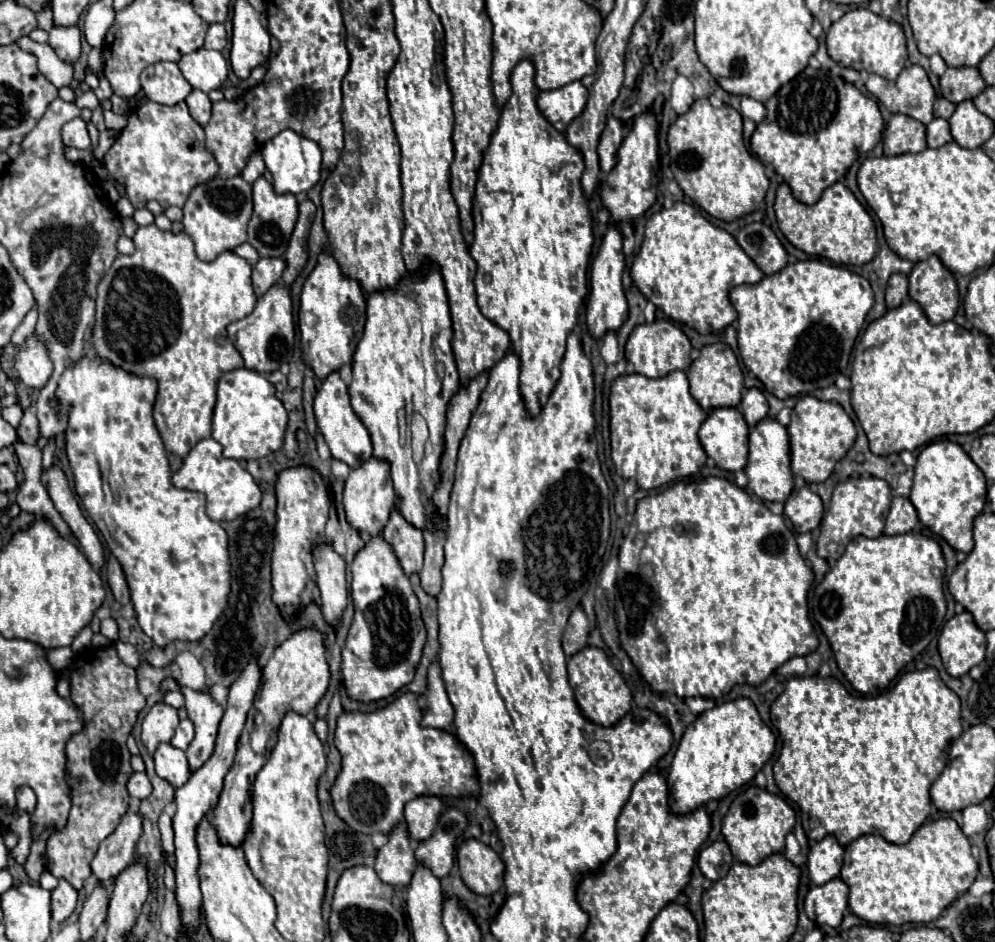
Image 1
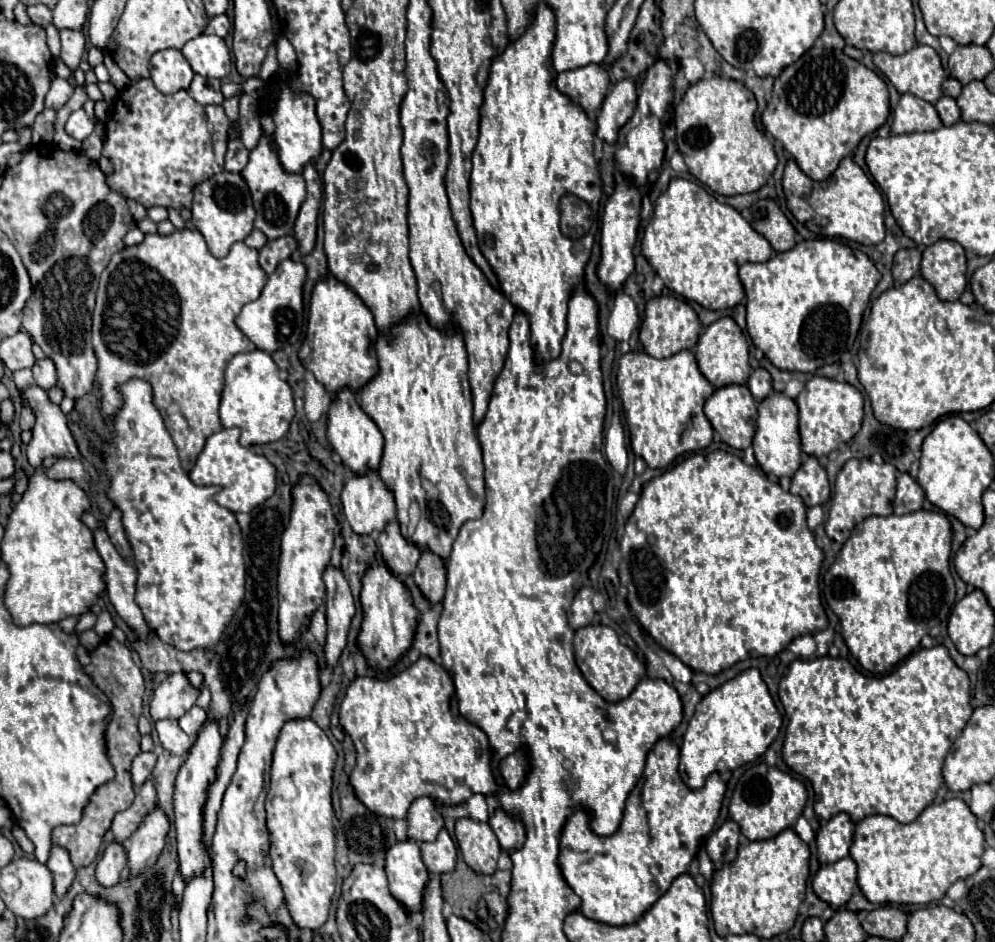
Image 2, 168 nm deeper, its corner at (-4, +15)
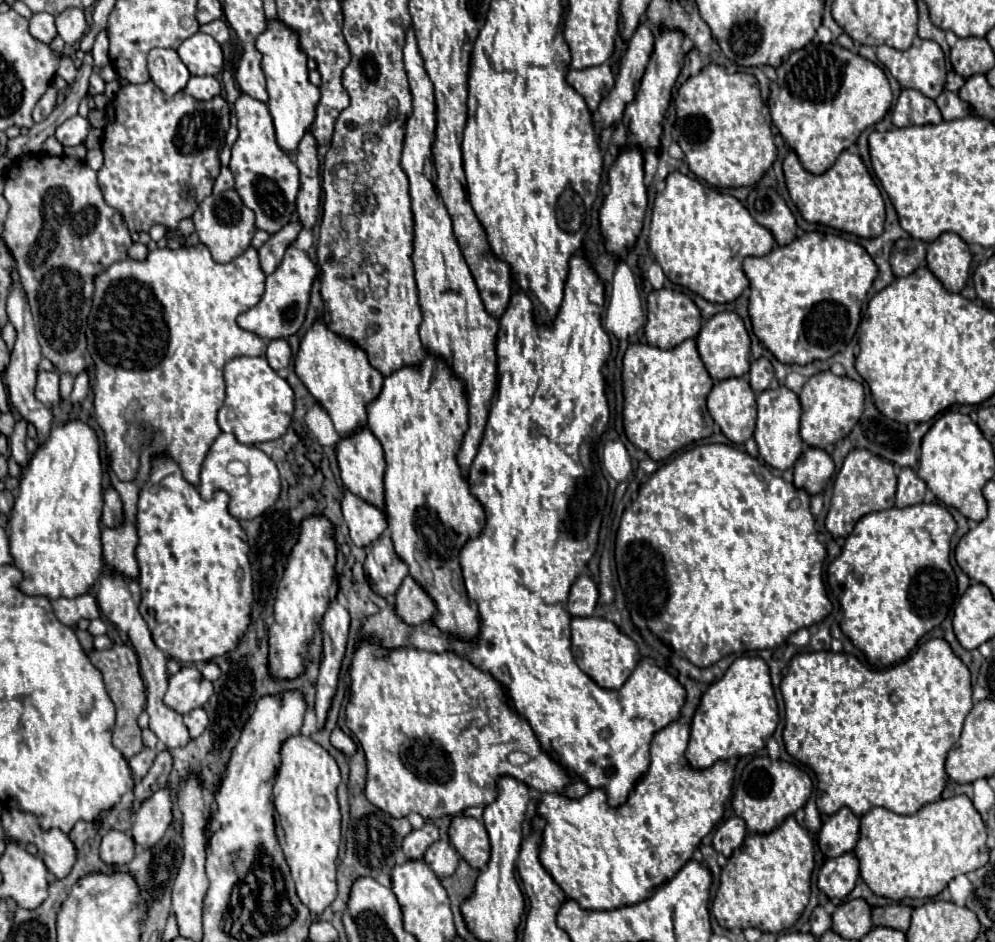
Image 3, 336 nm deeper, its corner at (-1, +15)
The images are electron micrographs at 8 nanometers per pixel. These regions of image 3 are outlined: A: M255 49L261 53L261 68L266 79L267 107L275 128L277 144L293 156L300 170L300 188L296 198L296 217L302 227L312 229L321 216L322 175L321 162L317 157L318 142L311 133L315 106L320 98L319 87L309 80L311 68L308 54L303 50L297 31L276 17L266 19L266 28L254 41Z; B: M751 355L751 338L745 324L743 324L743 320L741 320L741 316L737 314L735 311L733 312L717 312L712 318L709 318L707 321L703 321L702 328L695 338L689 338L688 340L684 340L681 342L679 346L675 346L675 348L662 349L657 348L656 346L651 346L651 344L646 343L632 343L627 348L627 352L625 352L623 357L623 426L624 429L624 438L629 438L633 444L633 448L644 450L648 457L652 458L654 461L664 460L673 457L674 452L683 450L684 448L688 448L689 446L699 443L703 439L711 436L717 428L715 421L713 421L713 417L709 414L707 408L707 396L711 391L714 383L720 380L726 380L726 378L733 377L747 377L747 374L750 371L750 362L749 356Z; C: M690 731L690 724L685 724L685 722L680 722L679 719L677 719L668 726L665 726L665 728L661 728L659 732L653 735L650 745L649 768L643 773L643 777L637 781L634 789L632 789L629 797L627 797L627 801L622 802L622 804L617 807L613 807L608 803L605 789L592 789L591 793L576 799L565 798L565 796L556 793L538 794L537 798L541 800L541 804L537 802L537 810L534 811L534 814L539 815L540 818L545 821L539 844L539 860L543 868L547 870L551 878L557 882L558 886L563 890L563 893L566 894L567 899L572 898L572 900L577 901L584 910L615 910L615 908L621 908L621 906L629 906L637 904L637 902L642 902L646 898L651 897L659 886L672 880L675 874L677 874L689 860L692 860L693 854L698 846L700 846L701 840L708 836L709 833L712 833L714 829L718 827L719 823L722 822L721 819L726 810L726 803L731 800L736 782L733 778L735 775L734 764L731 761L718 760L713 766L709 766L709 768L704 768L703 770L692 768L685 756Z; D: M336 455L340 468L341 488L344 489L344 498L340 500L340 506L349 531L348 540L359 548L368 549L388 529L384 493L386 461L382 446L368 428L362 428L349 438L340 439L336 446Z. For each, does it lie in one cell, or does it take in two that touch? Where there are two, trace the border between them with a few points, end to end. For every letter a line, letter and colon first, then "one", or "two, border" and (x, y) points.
A: two, border (309, 131), (300, 138), (293, 155)
B: two, border (694, 338), (700, 360), (708, 374), (715, 381)
C: one
D: two, border (344, 490), (348, 489), (354, 495), (358, 495), (363, 500), (374, 505), (384, 514)

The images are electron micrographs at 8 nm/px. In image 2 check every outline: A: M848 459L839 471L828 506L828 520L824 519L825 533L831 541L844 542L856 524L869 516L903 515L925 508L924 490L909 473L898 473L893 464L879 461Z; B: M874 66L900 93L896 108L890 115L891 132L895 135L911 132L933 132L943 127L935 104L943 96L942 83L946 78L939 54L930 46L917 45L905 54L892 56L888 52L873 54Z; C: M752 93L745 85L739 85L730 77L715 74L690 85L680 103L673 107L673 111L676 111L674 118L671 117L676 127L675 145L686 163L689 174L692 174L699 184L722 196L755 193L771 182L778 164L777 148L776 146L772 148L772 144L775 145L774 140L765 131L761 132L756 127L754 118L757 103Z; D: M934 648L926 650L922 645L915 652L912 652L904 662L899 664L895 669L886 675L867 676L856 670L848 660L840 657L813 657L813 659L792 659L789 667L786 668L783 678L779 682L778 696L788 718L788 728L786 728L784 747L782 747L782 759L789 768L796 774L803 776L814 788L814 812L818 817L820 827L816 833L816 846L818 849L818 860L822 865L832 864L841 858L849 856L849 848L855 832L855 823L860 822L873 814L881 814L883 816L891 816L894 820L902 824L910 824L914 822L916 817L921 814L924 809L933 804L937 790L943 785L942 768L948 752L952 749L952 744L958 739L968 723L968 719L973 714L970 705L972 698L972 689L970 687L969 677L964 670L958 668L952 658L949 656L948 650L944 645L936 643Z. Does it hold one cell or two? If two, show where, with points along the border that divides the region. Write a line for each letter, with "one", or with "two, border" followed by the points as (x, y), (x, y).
A: two, border (898, 473), (895, 494), (892, 499), (893, 513)
B: two, border (901, 95), (906, 92), (911, 93), (934, 105)
C: one
D: two, border (822, 822), (836, 813), (842, 812), (854, 823)

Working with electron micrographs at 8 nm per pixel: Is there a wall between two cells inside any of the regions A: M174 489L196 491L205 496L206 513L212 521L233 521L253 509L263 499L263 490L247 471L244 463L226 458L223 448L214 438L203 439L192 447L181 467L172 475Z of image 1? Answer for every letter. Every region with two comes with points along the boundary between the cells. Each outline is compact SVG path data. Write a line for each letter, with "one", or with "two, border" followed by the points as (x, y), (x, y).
A: one

